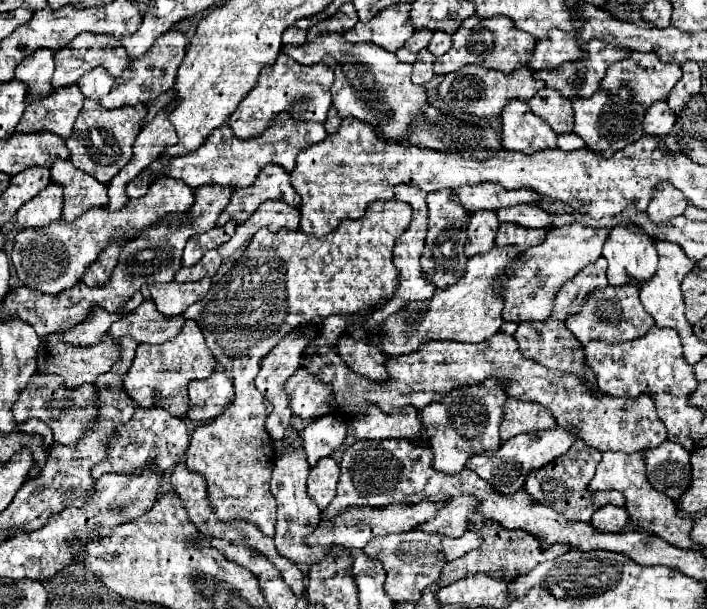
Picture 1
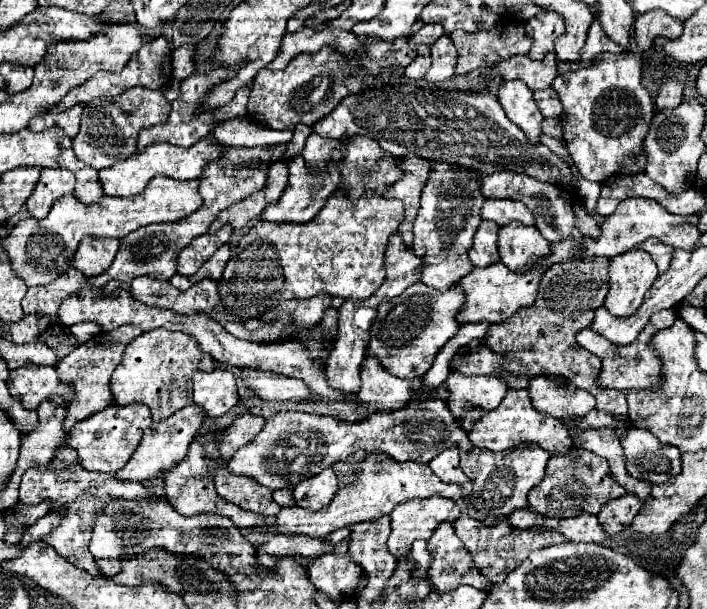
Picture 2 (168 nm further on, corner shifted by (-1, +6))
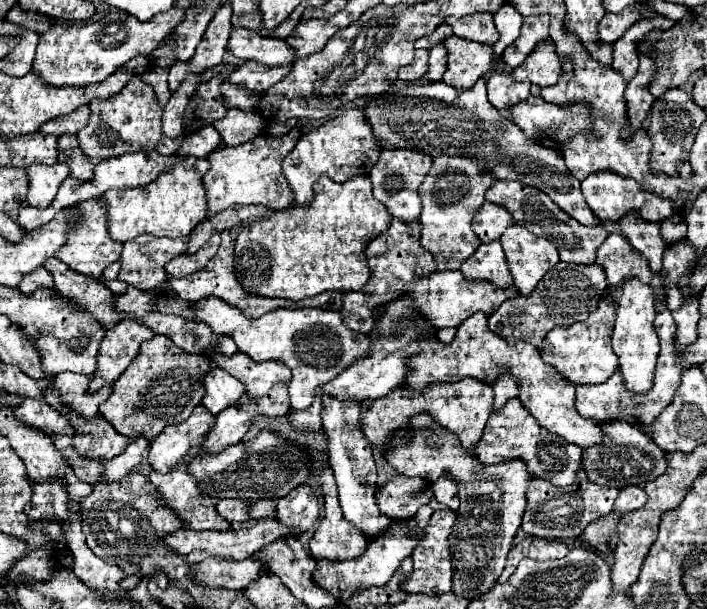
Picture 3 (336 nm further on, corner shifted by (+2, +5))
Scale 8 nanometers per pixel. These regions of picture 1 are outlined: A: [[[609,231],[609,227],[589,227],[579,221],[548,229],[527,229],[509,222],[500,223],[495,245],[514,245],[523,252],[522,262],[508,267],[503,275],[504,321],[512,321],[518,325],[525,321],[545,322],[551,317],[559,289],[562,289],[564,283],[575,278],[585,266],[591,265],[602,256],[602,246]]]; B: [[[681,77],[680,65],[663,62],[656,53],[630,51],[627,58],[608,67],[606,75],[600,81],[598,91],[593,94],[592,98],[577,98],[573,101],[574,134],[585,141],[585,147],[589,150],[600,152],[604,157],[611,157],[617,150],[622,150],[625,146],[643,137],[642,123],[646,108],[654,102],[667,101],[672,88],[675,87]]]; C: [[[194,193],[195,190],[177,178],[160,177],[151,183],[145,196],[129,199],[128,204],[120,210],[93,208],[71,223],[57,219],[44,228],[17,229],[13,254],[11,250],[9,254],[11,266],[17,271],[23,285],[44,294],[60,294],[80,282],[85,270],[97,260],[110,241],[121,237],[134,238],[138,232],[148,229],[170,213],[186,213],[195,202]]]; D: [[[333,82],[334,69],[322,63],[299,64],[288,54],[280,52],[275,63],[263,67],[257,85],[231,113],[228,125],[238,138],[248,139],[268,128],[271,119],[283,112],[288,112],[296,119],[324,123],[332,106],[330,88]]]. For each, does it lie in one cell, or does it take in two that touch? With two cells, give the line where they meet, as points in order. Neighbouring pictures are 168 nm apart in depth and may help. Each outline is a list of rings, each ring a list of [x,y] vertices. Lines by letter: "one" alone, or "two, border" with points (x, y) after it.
A: two, border (547, 229), (544, 239), (540, 243), (528, 247), (523, 252)
B: two, border (598, 91), (617, 93), (624, 87), (630, 93), (630, 98), (645, 108)
C: one
D: one

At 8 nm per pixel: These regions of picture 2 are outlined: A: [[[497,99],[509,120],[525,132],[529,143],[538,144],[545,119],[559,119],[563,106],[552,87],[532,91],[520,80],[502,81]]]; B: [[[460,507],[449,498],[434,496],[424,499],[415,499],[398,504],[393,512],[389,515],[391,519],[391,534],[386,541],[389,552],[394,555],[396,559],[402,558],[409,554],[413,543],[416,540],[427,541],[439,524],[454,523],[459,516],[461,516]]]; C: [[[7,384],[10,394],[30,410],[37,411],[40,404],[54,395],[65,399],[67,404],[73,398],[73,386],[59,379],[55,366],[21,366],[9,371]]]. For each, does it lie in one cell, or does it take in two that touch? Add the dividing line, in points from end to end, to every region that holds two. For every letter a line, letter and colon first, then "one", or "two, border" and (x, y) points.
A: two, border (533, 91), (533, 100), (539, 112), (545, 118)
B: one
C: one

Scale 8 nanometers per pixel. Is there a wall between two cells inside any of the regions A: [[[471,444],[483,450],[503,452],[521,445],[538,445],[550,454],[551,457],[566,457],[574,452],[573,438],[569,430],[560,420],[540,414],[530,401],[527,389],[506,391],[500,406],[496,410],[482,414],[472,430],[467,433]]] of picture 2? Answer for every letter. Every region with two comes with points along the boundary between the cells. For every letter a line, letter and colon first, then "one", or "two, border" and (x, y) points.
A: one

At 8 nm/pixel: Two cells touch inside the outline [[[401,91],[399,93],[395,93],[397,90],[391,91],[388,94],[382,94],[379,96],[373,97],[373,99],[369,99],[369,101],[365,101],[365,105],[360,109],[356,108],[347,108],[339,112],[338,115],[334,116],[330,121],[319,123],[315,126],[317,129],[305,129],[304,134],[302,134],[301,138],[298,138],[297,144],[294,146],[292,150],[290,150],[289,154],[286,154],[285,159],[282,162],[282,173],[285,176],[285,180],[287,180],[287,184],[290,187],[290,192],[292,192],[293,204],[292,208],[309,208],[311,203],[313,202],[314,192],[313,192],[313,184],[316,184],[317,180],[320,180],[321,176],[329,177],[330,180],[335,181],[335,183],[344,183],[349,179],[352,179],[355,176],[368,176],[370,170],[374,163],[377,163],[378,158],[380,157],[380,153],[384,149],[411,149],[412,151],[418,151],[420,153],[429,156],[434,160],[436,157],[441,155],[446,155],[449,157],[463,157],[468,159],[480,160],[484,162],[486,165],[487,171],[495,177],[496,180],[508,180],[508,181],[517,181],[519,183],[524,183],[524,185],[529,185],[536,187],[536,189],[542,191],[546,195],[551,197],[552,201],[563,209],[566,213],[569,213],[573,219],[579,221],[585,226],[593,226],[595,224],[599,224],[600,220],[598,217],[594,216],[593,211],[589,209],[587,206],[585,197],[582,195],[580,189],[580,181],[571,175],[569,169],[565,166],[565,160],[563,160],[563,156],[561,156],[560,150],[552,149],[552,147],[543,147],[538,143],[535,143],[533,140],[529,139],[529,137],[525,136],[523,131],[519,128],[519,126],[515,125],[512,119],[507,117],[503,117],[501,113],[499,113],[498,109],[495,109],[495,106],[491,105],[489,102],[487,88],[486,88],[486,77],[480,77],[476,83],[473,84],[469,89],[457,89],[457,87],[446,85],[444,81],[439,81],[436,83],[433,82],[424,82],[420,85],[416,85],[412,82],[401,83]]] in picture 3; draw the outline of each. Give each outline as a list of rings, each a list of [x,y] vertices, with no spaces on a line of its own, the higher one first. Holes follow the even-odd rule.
[[[480,77],[469,89],[457,89],[457,87],[446,85],[442,80],[436,83],[425,81],[420,85],[406,82],[399,86],[403,86],[399,93],[395,93],[397,90],[393,90],[391,93],[375,96],[373,99],[365,101],[365,105],[360,108],[382,150],[411,149],[429,156],[432,160],[441,155],[480,160],[484,162],[487,171],[496,180],[517,181],[536,187],[542,193],[549,195],[560,209],[569,213],[579,223],[585,226],[600,223],[598,217],[594,216],[593,211],[587,206],[580,189],[580,181],[573,177],[565,166],[565,160],[563,160],[560,150],[535,143],[524,135],[512,119],[503,117],[499,110],[489,102],[486,77]]]
[[[358,108],[344,109],[330,121],[311,127],[317,129],[305,129],[282,162],[282,173],[292,192],[292,208],[310,207],[314,198],[313,184],[321,176],[329,177],[335,183],[344,183],[355,176],[368,176],[382,153],[382,147],[378,145],[365,115]]]

